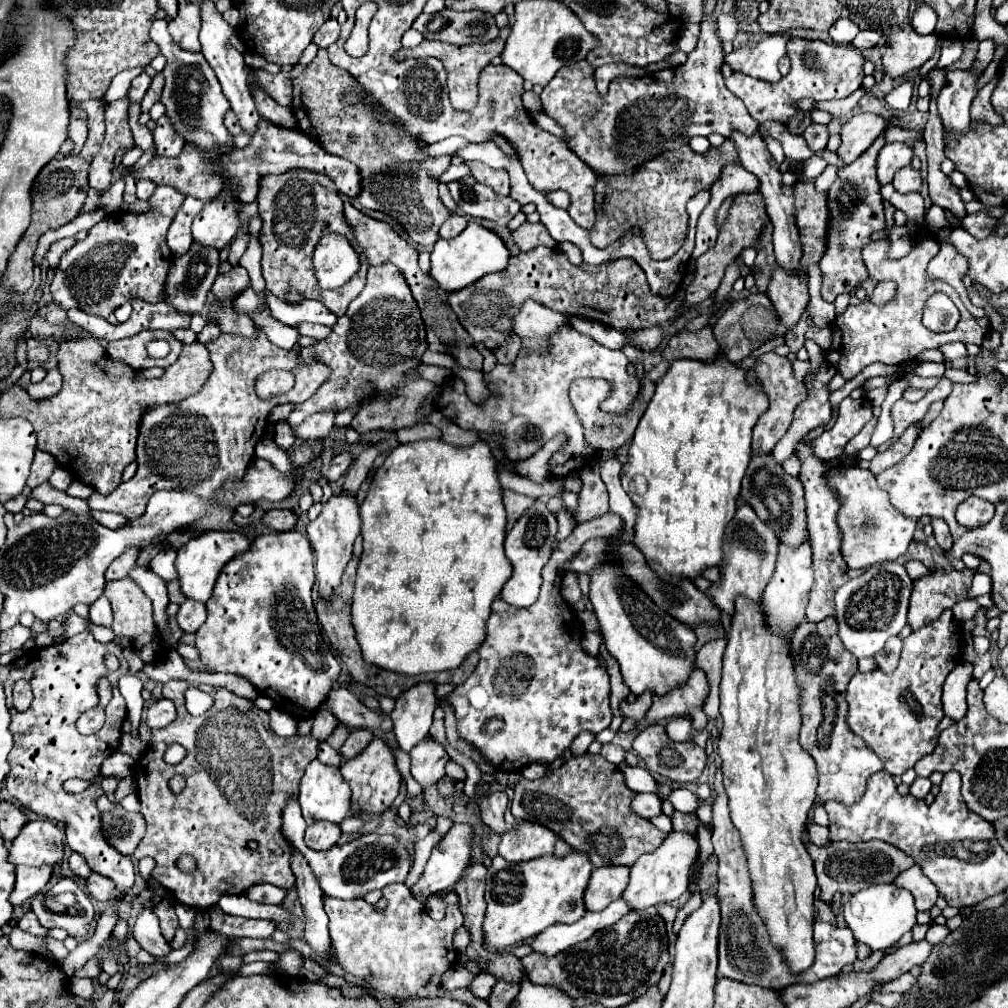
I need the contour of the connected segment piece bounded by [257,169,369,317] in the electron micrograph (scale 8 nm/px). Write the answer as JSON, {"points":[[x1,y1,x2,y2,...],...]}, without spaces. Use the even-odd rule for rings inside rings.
{"points":[[291,169,281,175,267,175,263,177,261,189,259,189,259,215,263,219,263,229,259,235,259,243,263,247,263,257,261,257,261,269,263,269,263,279,267,287,283,299,283,295,295,287,299,293,303,293,307,299,321,299,321,303,331,309,337,317,345,315,349,303,357,299,365,285,365,275,367,275,367,259,363,251,353,243,355,235,353,229,347,225,343,219,343,201,337,193,335,183,321,173,313,173,307,169],[337,233,353,245,353,249,359,255,359,271,341,287,337,289,321,289,317,279,315,279,315,267,313,267,313,251,315,245,323,235]]}

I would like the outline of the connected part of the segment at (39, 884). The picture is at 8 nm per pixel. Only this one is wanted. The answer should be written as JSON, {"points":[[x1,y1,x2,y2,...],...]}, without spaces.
{"points":[[19,865,17,867,17,879,15,879,15,887,11,891,9,903,13,907,23,905,27,899,35,897,39,891,45,889,49,877,51,877,53,867,27,867,27,865]]}

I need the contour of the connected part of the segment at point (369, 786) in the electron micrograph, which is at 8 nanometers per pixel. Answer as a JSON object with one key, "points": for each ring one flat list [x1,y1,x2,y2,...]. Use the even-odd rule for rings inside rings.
{"points":[[373,739,363,753,359,753,355,759,349,759,341,765,343,779,351,785,351,813,383,813,391,807,395,797,399,795,401,787,401,775,395,767,395,757,389,749,389,745,383,739]]}

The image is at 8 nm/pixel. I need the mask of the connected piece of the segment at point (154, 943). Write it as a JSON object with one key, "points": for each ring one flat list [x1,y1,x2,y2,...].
{"points":[[145,907,141,915,137,917,135,927,133,927,133,937,141,945,141,949,151,953,153,957,165,957,171,951,171,945,161,935,159,919,151,907]]}

